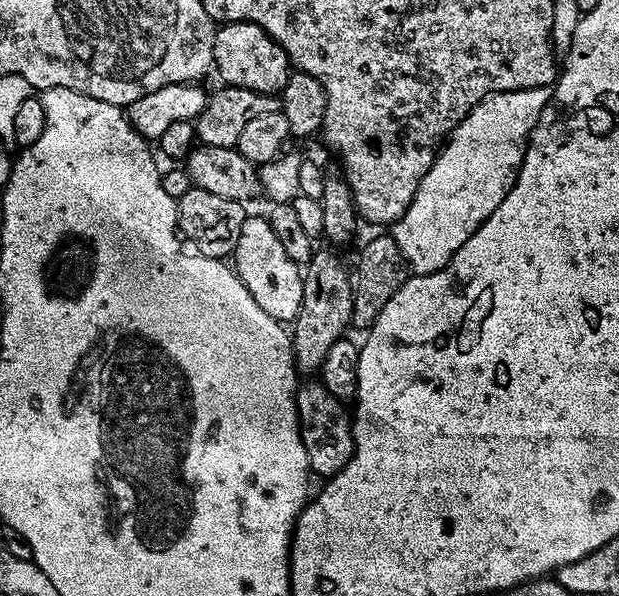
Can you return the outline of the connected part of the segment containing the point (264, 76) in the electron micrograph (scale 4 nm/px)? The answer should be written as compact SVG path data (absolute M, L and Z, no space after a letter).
M225 22L214 34L214 69L225 84L248 87L257 93L281 94L292 72L290 56L276 39L272 39L256 23Z

